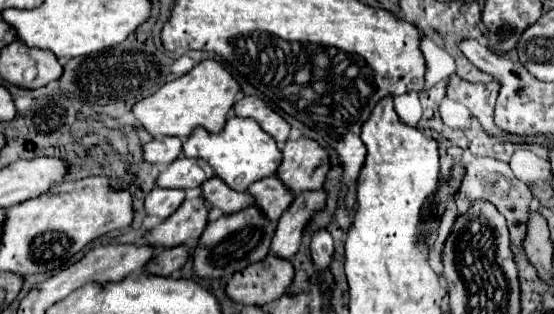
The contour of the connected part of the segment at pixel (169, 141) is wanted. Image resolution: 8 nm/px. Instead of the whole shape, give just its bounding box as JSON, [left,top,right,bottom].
[144,137,183,167]

